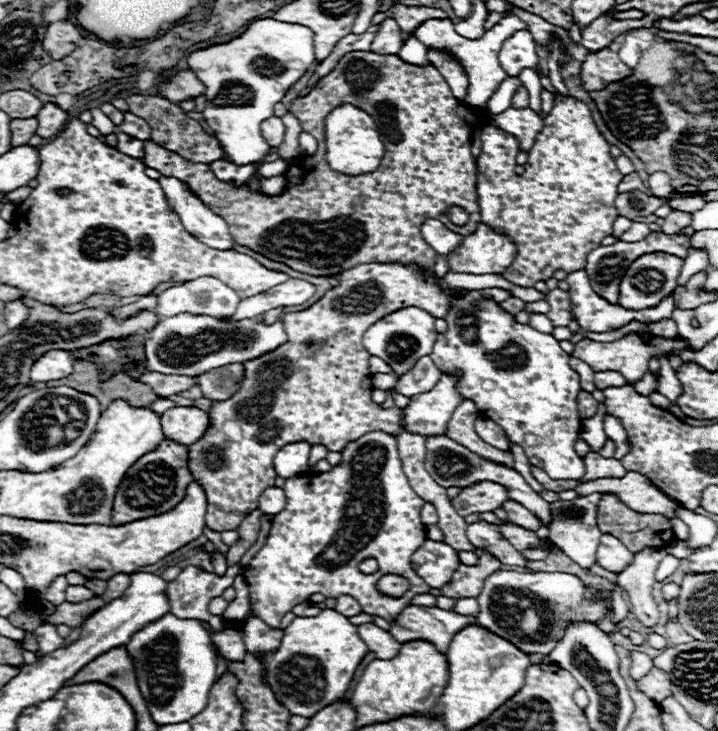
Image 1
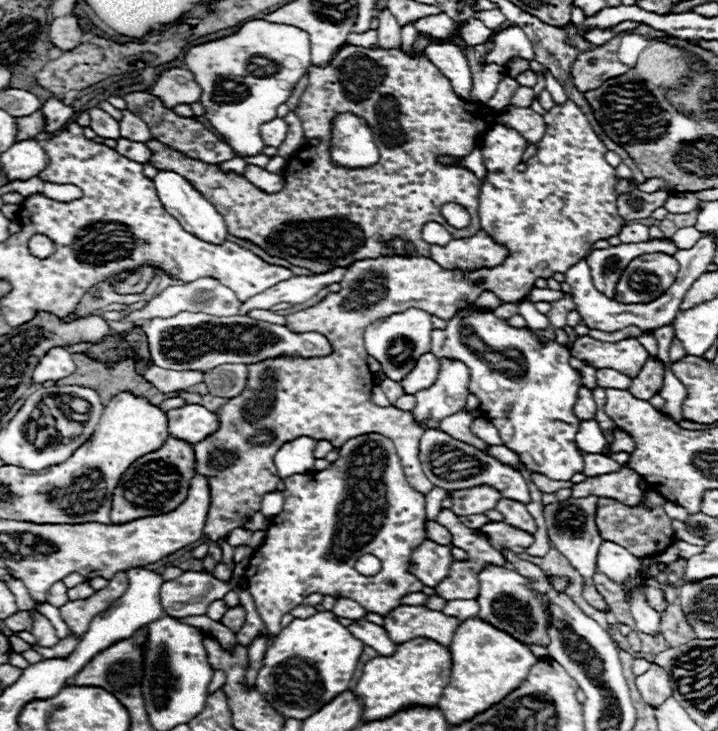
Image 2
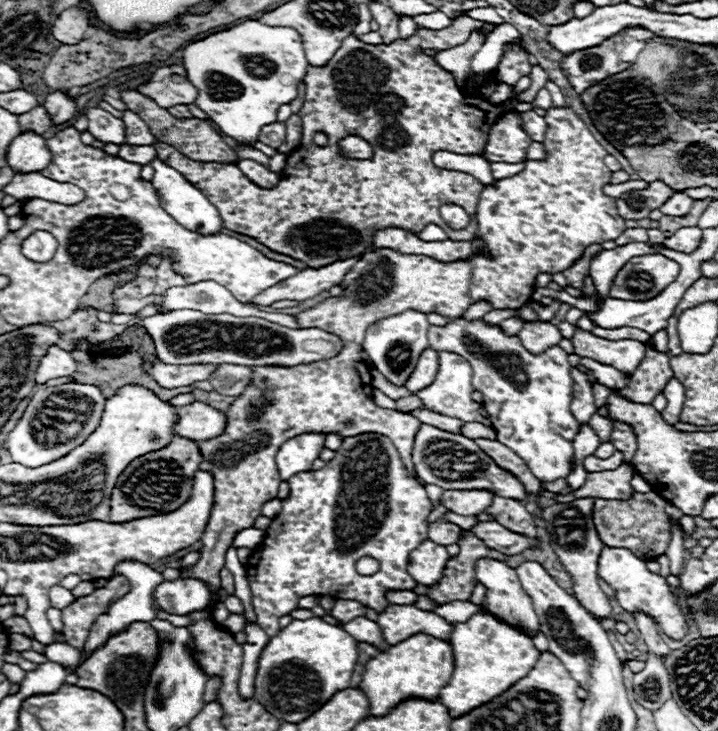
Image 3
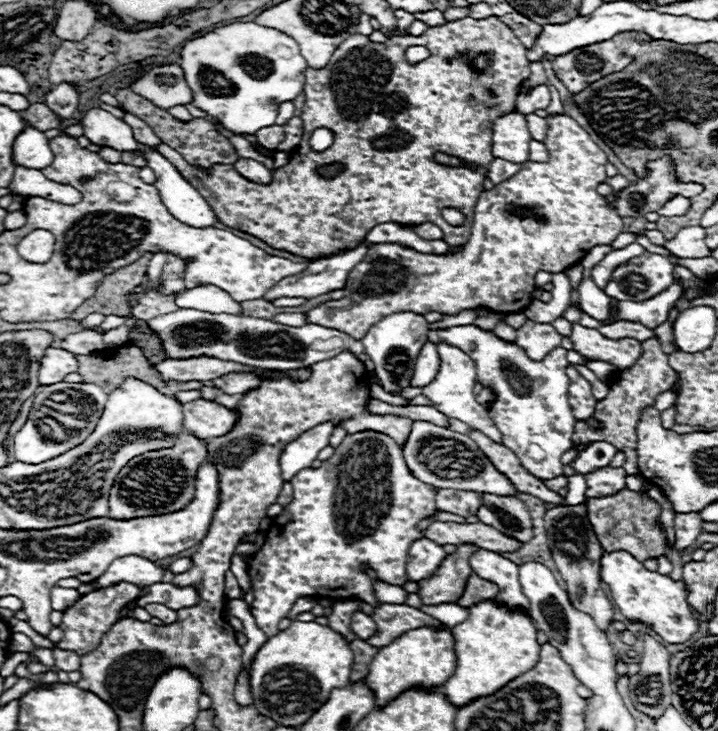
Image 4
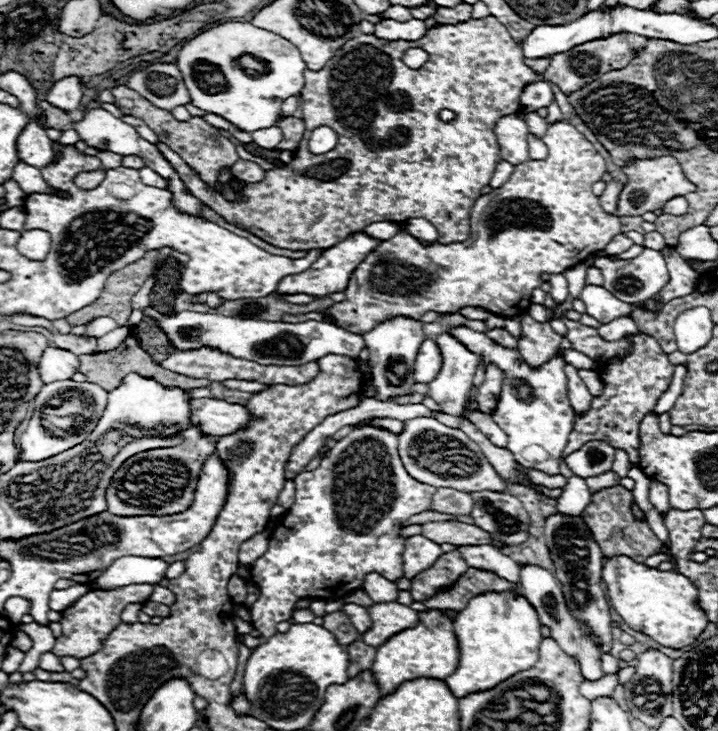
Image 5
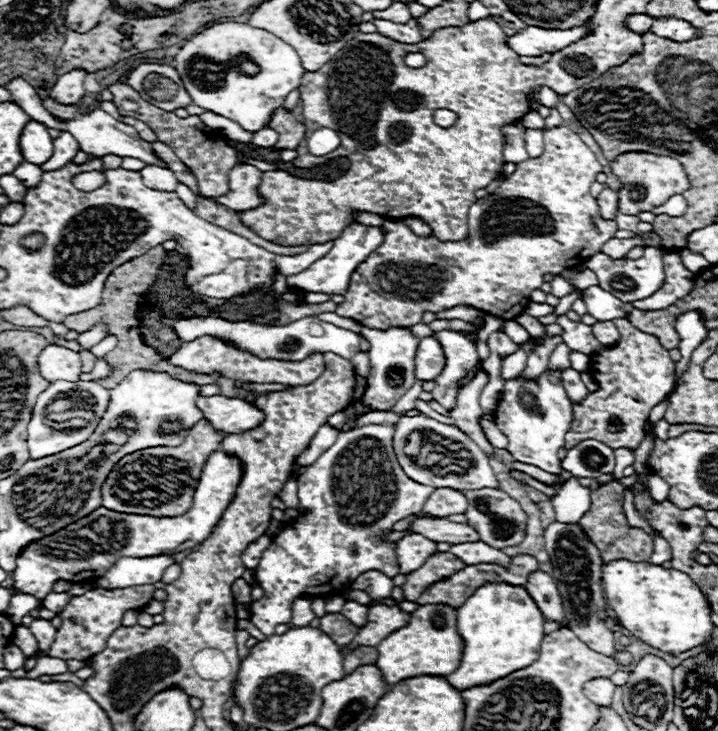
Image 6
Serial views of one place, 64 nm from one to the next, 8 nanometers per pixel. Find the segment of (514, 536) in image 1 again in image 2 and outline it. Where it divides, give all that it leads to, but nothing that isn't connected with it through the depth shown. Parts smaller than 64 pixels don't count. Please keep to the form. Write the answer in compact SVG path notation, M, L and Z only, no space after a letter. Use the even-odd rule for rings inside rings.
M488 522L484 526L480 526L480 532L490 540L490 546L494 546L496 550L512 550L514 554L524 552L532 542L534 536L528 532L520 532L518 528L512 528L504 522Z

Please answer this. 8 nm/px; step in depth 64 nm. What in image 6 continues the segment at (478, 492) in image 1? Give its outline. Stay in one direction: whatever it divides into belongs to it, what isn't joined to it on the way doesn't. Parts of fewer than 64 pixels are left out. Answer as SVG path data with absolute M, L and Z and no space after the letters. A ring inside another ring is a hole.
M436 488L432 496L428 496L428 500L424 502L422 512L430 516L446 518L450 514L464 514L466 508L468 508L468 502L462 496L462 492L452 488Z

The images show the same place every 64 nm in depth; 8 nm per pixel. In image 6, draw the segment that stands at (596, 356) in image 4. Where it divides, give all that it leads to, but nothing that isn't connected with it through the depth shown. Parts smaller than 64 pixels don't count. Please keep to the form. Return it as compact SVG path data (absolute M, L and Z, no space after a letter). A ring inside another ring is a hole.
M558 316L556 318L556 324L564 330L562 334L562 340L564 344L574 350L574 352L582 352L582 354L592 354L592 352L600 352L608 346L600 344L594 334L592 334L592 328L582 324L582 322L572 322L568 320L566 316Z

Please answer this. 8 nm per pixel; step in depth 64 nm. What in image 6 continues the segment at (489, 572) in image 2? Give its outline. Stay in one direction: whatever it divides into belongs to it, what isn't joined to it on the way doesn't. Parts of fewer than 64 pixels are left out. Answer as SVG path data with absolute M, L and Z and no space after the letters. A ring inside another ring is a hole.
M462 542L462 544L452 544L450 546L450 552L454 556L458 556L464 564L472 566L472 564L490 564L490 562L496 562L496 564L508 564L510 558L502 552L502 550L496 550L496 548L490 548L488 544L484 542Z

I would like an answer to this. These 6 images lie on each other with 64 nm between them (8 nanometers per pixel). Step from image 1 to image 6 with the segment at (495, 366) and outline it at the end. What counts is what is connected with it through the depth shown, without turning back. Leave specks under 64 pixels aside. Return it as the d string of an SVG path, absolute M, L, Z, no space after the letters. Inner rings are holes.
M544 372L536 382L522 382L518 378L504 382L500 404L494 410L494 422L508 438L506 450L514 460L534 464L550 474L560 474L558 450L564 446L564 434L572 424L572 404L560 380L560 372Z

